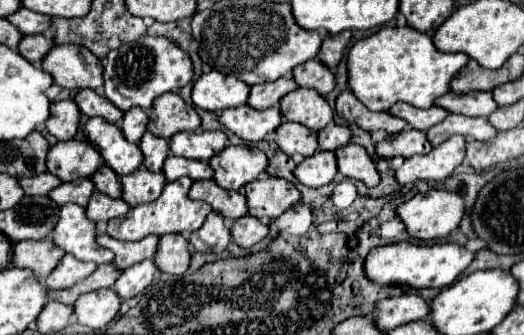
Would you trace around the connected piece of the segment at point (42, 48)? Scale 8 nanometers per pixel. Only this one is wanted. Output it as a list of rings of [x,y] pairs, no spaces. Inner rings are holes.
[[[30,34],[24,36],[24,40],[20,40],[18,44],[18,52],[28,58],[30,64],[40,66],[42,58],[48,54],[48,50],[54,46],[54,42],[50,38],[46,38],[44,34]]]

